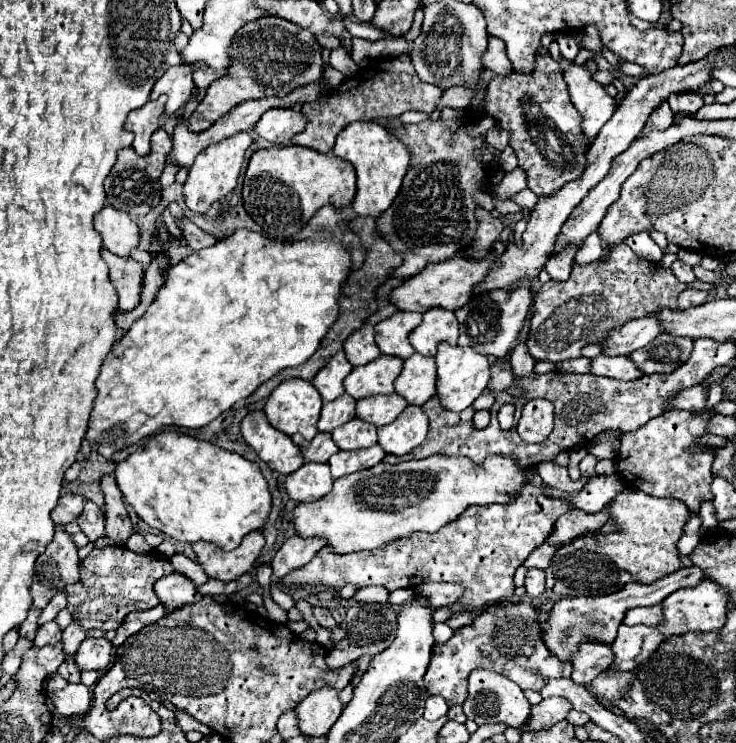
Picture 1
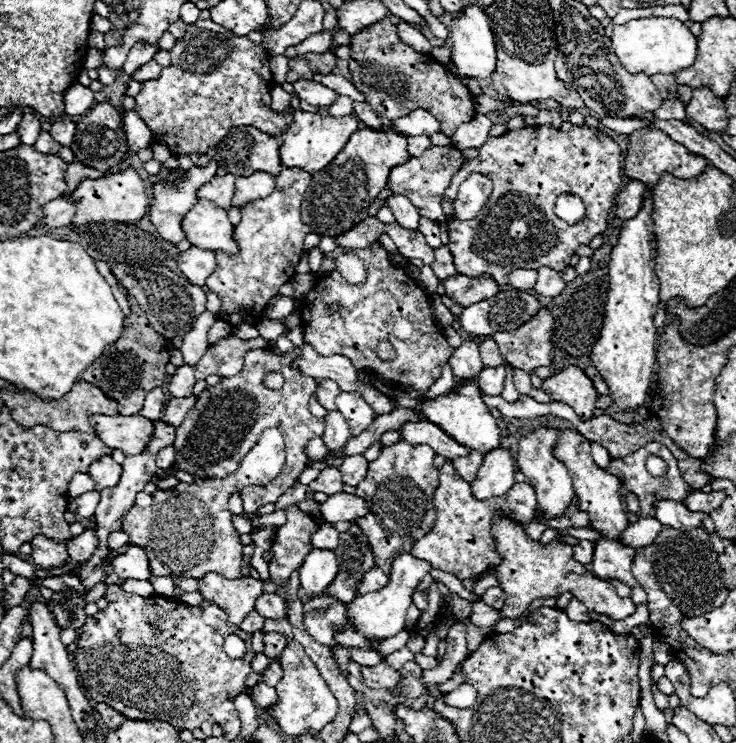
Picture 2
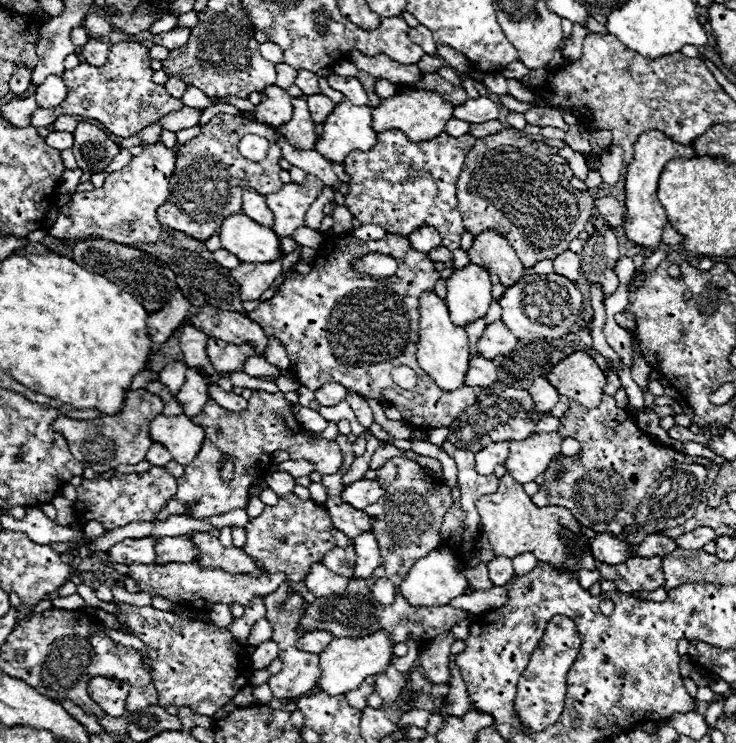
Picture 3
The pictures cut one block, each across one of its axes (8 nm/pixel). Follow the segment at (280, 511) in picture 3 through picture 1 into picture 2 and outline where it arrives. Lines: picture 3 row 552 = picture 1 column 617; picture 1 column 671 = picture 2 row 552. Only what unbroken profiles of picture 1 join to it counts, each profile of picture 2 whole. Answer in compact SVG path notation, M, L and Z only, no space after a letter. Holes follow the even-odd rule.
M298 506L286 508L286 518L286 524L276 528L276 536L270 548L270 580L276 586L284 586L290 574L300 568L304 556L312 550L310 536L318 528L314 518L302 512Z

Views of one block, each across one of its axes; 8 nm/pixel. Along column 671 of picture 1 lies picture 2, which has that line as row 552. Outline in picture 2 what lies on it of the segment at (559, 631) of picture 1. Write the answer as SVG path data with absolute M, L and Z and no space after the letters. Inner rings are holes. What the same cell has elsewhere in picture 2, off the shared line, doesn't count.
M580 540L580 544L574 546L574 558L582 564L590 564L594 556L594 542L590 540Z

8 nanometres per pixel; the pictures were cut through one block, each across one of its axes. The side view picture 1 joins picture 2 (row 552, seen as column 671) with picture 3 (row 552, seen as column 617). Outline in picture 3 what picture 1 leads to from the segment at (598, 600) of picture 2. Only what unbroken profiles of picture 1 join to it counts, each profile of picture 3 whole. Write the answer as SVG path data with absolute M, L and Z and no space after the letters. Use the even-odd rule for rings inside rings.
M504 474L500 478L498 492L482 496L476 502L476 508L482 518L482 530L488 534L496 556L514 558L522 552L532 552L540 562L554 568L566 568L572 572L596 568L596 560L592 552L588 552L590 538L582 536L582 526L574 520L574 516L562 506L538 508L526 494L524 486L512 480L510 474Z

